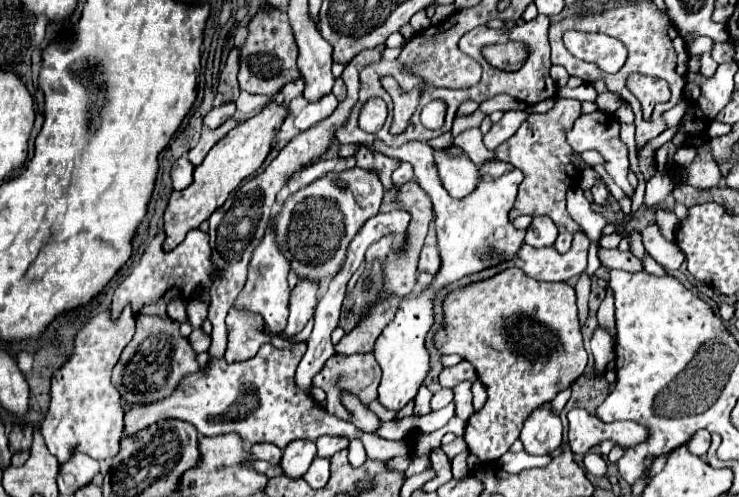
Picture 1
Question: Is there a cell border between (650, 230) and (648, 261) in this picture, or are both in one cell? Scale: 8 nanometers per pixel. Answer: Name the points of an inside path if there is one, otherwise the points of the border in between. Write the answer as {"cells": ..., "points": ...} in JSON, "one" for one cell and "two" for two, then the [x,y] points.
{"cells":"two","points":[[647,253],[653,259],[656,259],[657,263],[667,273]]}

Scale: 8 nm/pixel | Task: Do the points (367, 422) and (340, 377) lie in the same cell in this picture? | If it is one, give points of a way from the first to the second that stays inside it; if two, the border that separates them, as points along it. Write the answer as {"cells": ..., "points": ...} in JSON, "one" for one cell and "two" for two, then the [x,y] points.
{"cells":"two","points":[[350,422],[350,414],[348,414],[347,410],[344,410],[344,405],[340,402],[339,391],[341,389],[354,392],[364,405],[369,406]]}

